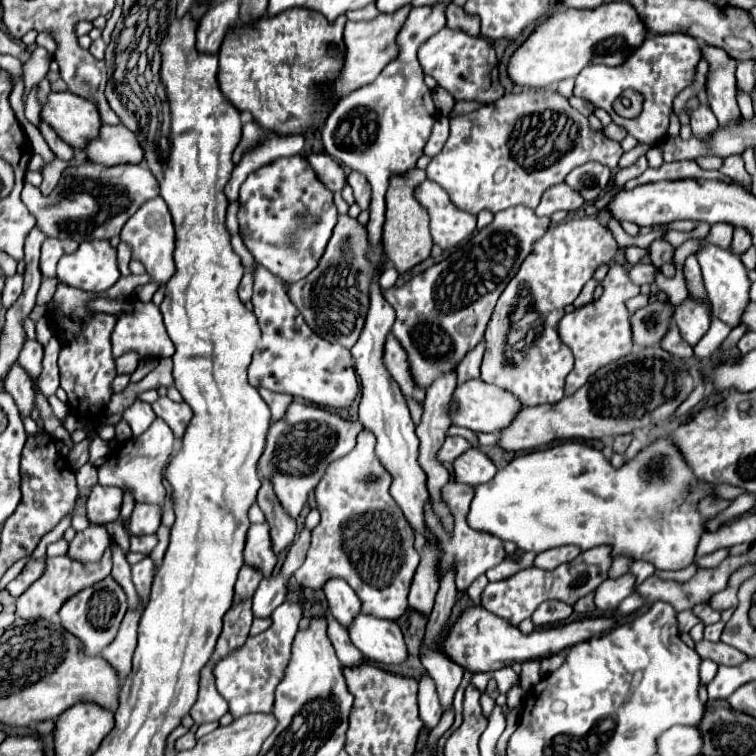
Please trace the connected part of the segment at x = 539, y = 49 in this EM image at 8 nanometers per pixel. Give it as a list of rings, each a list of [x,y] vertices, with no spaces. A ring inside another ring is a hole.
[[[627,1],[607,3],[597,9],[557,9],[513,53],[507,73],[517,85],[547,87],[567,77],[577,77],[591,63],[619,67],[645,41],[647,25]]]

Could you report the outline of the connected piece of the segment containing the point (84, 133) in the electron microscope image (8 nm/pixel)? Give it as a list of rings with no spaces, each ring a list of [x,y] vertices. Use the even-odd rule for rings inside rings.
[[[71,91],[51,93],[41,113],[43,121],[47,121],[75,151],[83,151],[95,137],[99,137],[103,125],[95,105]]]

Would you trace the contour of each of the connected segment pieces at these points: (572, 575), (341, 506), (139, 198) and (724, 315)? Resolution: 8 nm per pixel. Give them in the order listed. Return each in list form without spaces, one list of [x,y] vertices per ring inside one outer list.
[[[599,545],[593,549],[583,551],[579,557],[575,557],[569,563],[559,565],[553,571],[541,571],[537,567],[527,567],[521,569],[519,573],[515,573],[509,579],[497,581],[497,583],[489,583],[483,591],[483,607],[487,611],[491,611],[497,617],[507,619],[511,625],[519,625],[523,619],[531,617],[533,611],[549,599],[559,599],[563,603],[573,605],[577,599],[589,595],[591,591],[595,591],[605,579],[607,579],[607,571],[611,565],[611,547],[607,545]]]
[[[363,429],[357,435],[355,449],[343,459],[333,461],[319,485],[315,487],[317,509],[321,513],[319,525],[311,531],[311,547],[307,551],[307,559],[301,569],[295,573],[295,579],[301,587],[319,591],[323,583],[331,577],[343,577],[361,599],[361,611],[381,619],[399,619],[407,611],[407,593],[411,587],[411,577],[419,567],[419,553],[413,547],[415,531],[407,525],[403,511],[389,495],[391,477],[381,467],[375,457],[375,437],[371,431]]]
[[[85,163],[81,167],[69,167],[51,195],[43,195],[37,187],[25,185],[21,199],[29,213],[37,219],[35,227],[47,237],[73,239],[77,243],[85,239],[111,239],[121,233],[123,223],[147,201],[159,195],[159,183],[153,173],[141,165],[97,165]]]
[[[701,243],[699,249],[695,251],[697,261],[701,265],[705,289],[709,295],[709,301],[713,305],[715,317],[719,317],[723,323],[737,327],[741,323],[741,313],[749,303],[749,279],[747,279],[747,269],[741,263],[739,257],[735,257],[729,249],[717,247],[713,243]]]

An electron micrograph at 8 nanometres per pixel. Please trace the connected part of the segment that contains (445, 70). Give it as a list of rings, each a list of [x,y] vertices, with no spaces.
[[[443,27],[419,49],[419,61],[425,75],[431,75],[457,101],[475,99],[483,103],[493,103],[505,93],[503,85],[499,83],[495,51],[485,37],[469,37],[465,31],[451,31]]]

